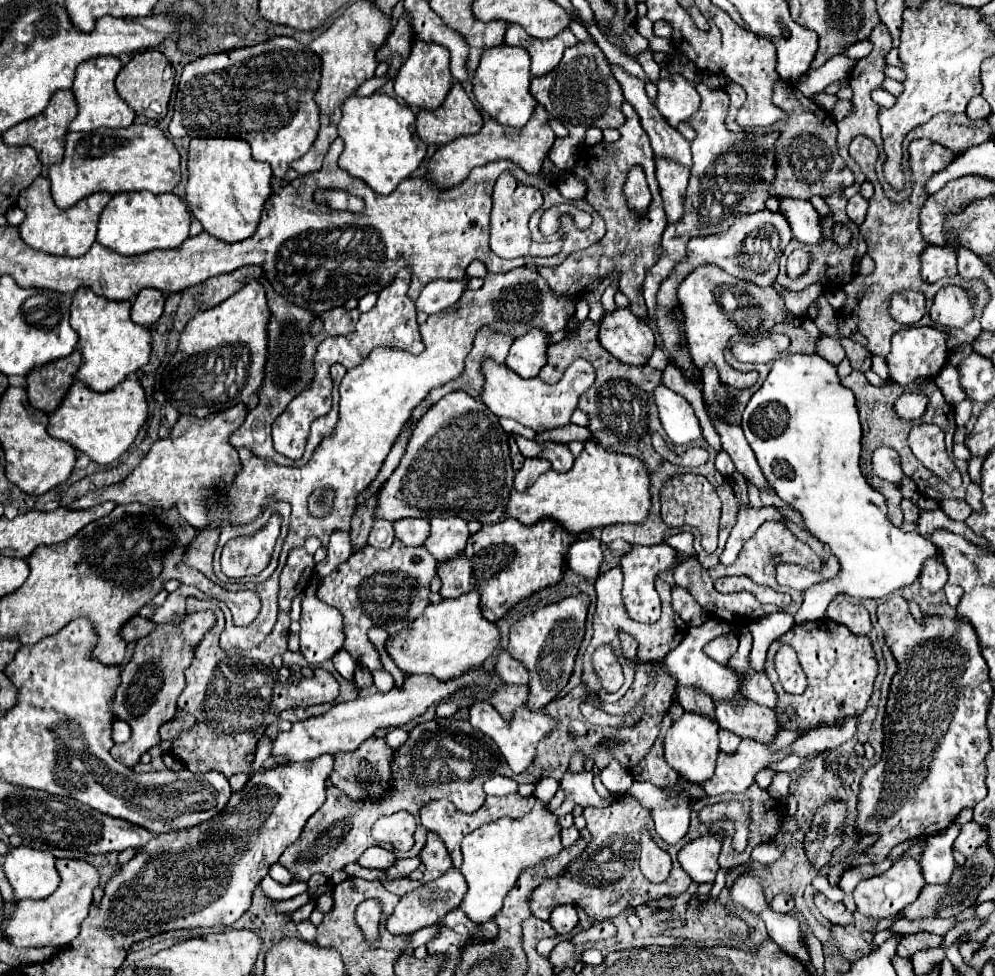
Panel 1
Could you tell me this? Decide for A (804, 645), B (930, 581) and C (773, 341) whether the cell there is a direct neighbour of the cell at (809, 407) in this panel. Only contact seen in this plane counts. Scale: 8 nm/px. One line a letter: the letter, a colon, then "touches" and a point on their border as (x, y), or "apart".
A: touches (809, 621)
B: touches (926, 563)
C: touches (779, 356)

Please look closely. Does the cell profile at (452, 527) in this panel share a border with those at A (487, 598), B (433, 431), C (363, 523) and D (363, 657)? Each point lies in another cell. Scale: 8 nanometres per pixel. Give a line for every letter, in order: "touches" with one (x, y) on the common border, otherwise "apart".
A: touches (462, 551)
B: touches (449, 517)
C: apart
D: touches (430, 553)

